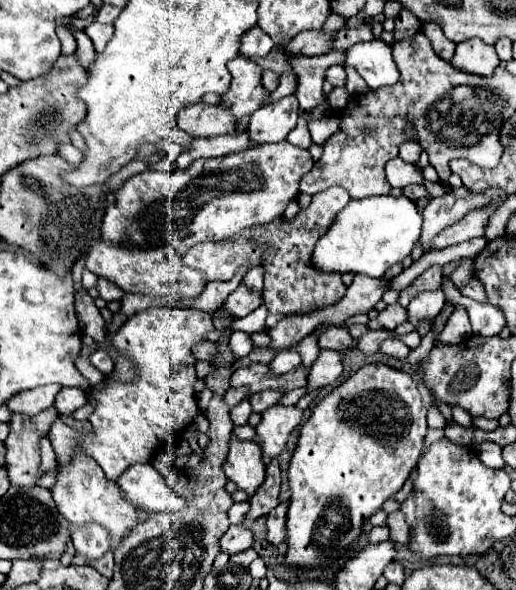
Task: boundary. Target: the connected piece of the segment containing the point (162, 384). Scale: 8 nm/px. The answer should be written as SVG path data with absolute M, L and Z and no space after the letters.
M150 307L128 317L112 341L136 363L138 381L114 383L110 385L110 395L106 383L92 387L96 409L90 415L90 433L74 429L62 419L52 425L48 439L52 441L58 463L70 463L72 453L80 451L102 467L108 481L118 481L118 475L134 463L150 463L165 437L183 432L198 415L194 394L196 357L192 347L206 341L204 335L210 331L214 331L212 315L194 308Z

